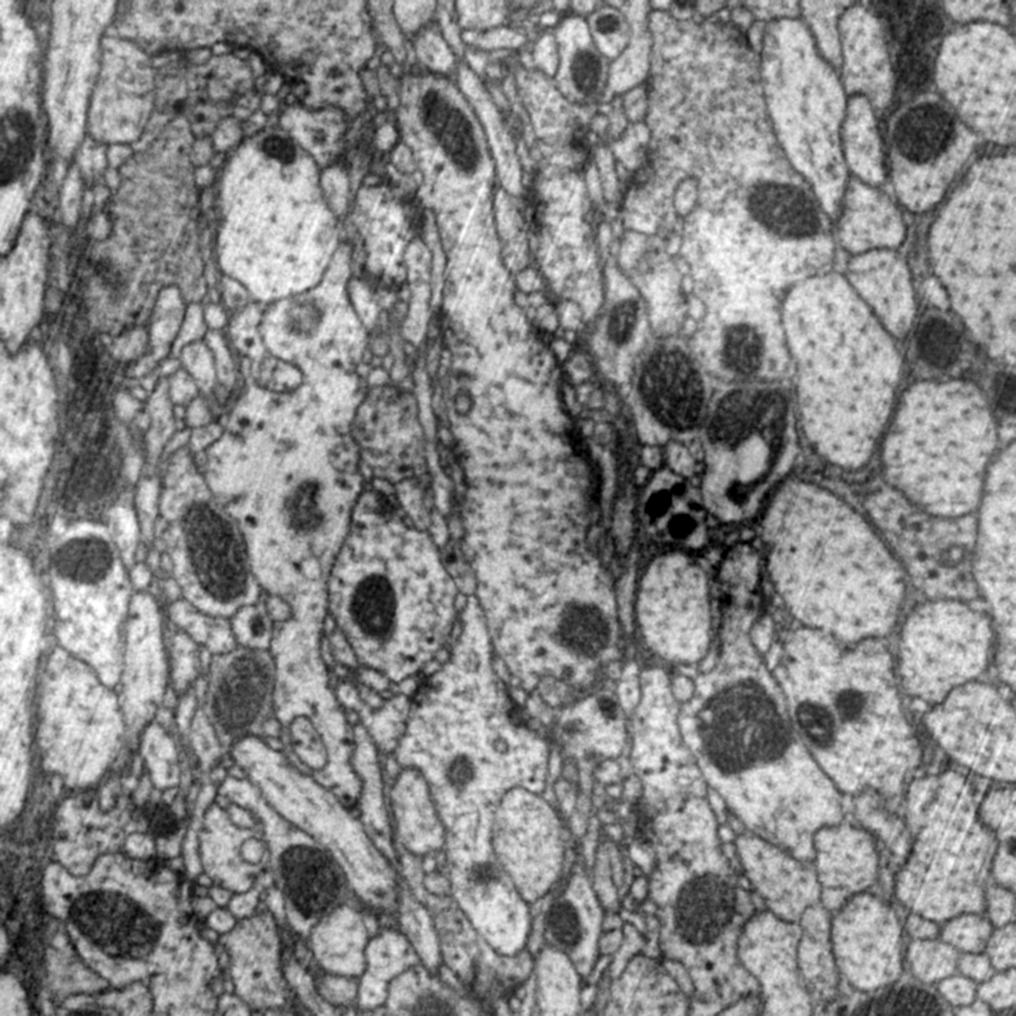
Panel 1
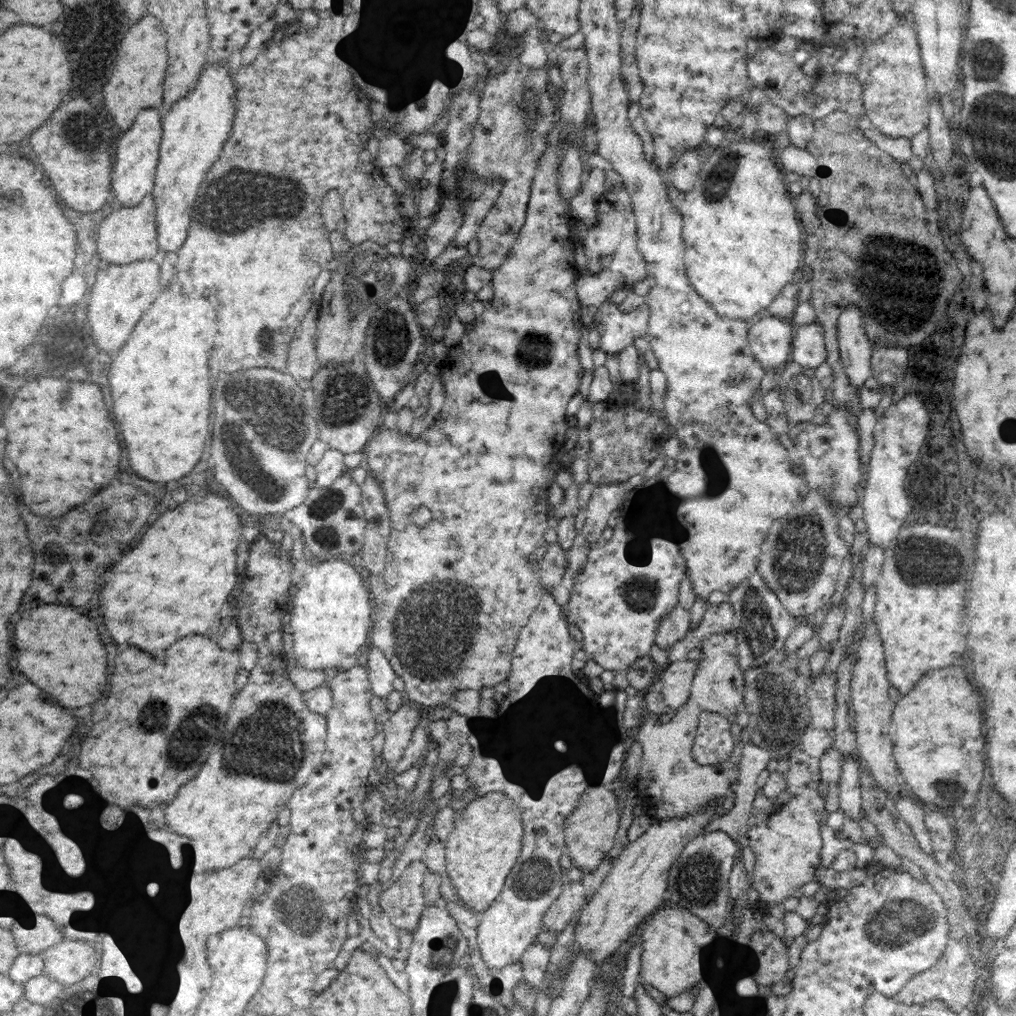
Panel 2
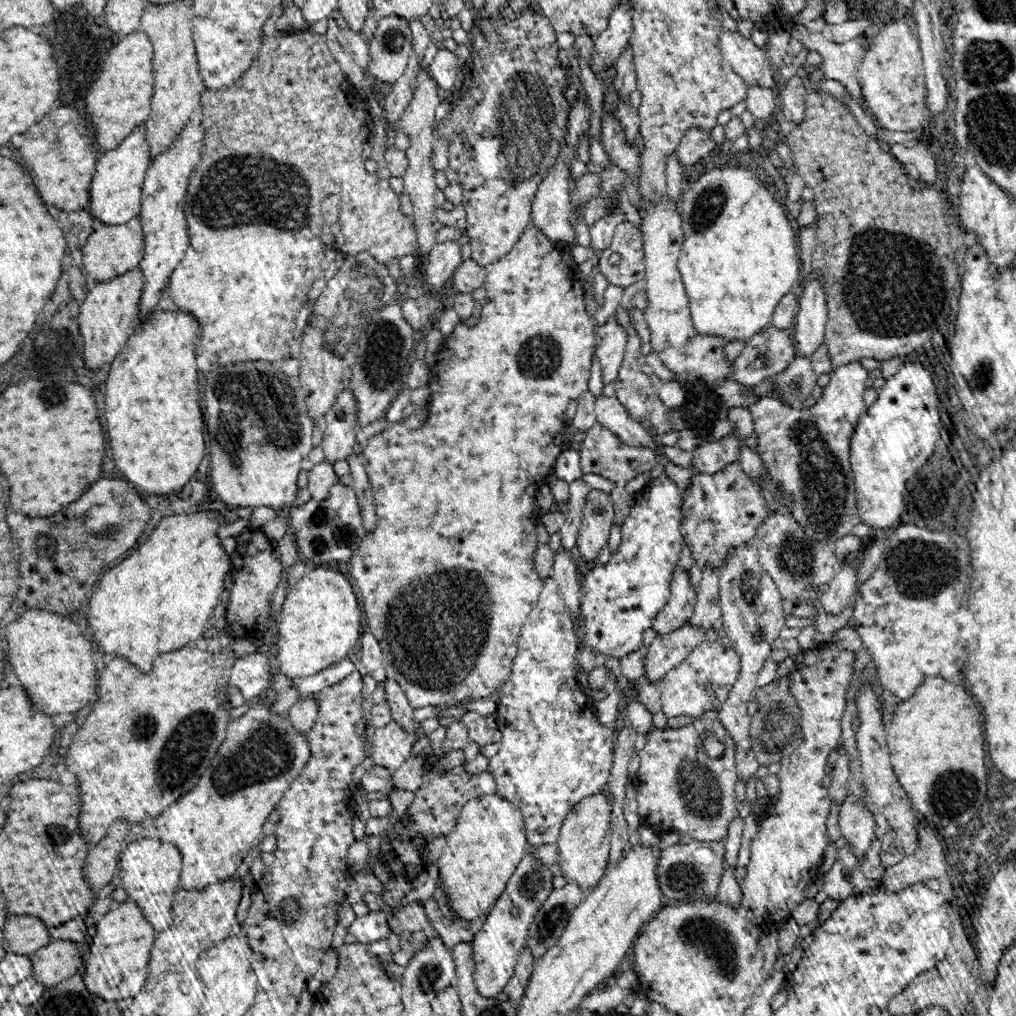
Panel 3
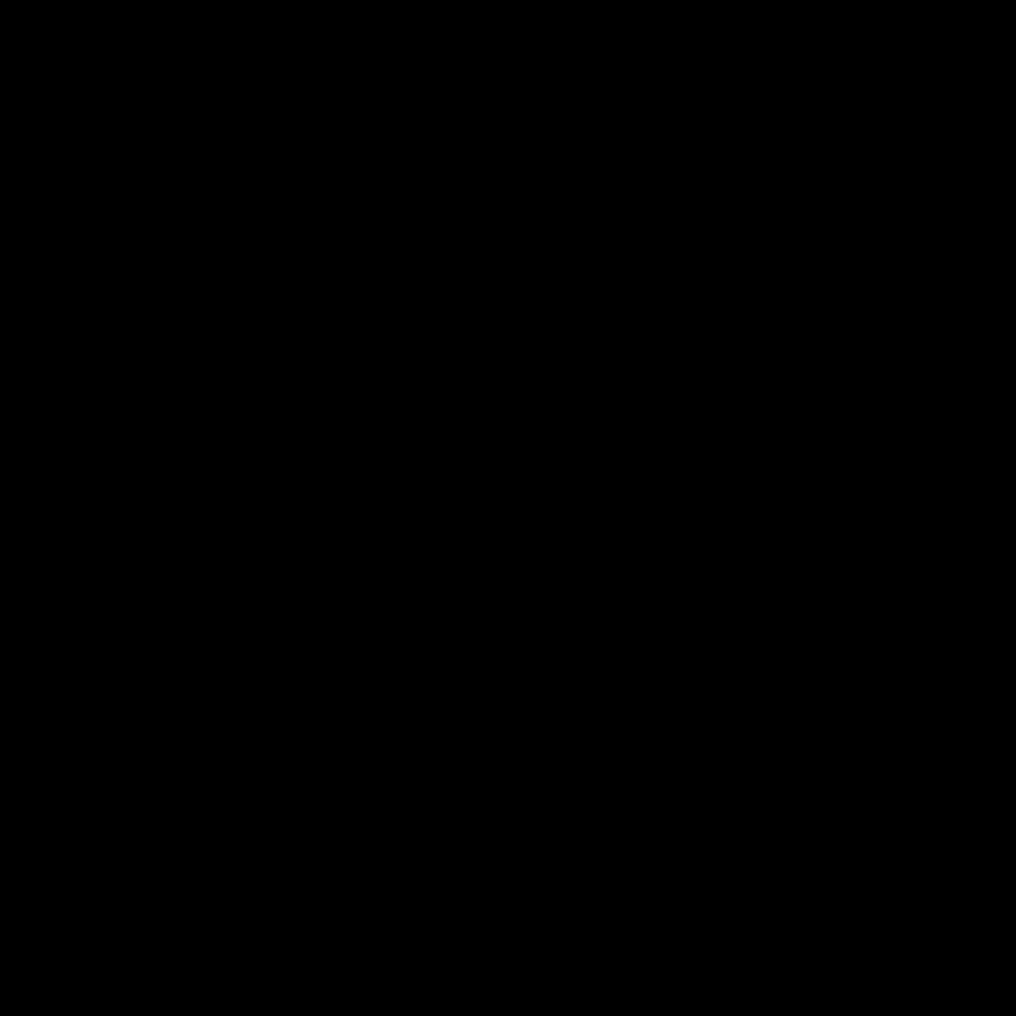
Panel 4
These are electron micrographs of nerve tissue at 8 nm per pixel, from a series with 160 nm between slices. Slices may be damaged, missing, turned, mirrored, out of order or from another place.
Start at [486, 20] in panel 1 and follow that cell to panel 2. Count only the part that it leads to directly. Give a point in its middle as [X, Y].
[556, 7]

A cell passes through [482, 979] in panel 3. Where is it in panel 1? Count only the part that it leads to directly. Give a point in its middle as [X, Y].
[467, 736]

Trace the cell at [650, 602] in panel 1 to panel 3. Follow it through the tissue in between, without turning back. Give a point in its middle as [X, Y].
[319, 620]

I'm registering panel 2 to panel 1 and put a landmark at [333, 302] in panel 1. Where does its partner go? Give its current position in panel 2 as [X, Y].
[682, 302]

